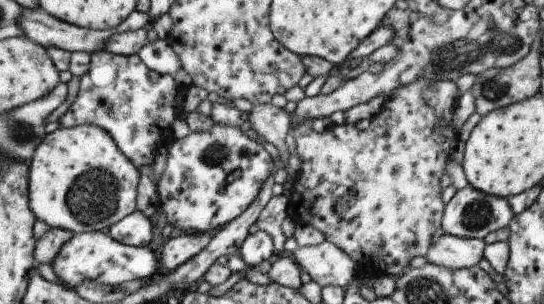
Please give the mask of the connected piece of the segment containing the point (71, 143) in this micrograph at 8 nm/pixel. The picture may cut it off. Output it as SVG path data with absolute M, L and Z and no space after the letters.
M80 125L57 128L35 146L28 166L28 208L50 228L81 232L101 231L135 211L138 169L117 149L111 136L100 127Z

